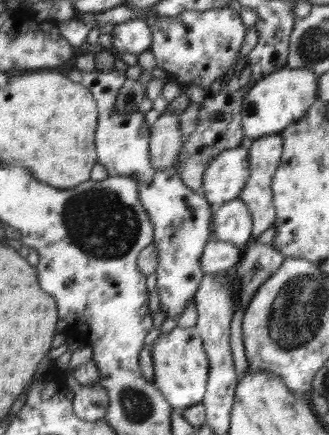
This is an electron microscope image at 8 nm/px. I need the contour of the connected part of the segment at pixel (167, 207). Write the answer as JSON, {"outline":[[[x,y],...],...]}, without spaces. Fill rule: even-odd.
{"outline":[[[74,67],[68,74],[74,82],[84,85],[94,95],[98,110],[101,111],[100,124],[96,129],[98,163],[107,169],[109,176],[134,176],[140,187],[140,200],[154,225],[152,243],[158,250],[155,272],[159,307],[165,317],[176,320],[185,311],[190,298],[195,297],[204,274],[201,257],[211,237],[212,204],[200,191],[190,190],[174,167],[159,170],[151,166],[148,153],[148,137],[151,137],[151,133],[148,133],[144,113],[124,113],[114,109],[127,73],[116,69],[106,73],[97,70],[86,73]]]}

